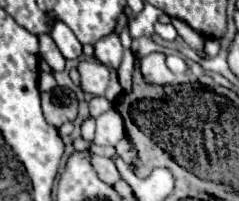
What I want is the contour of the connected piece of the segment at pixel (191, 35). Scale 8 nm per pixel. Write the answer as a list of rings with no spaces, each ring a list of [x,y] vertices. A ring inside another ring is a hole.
[[[172,18],[172,26],[178,30],[178,34],[180,34],[180,38],[184,40],[184,42],[188,42],[202,58],[204,58],[204,52],[202,52],[202,44],[204,44],[204,40],[200,38],[200,34],[196,32],[196,30],[192,30],[184,20],[180,20],[180,18]]]

